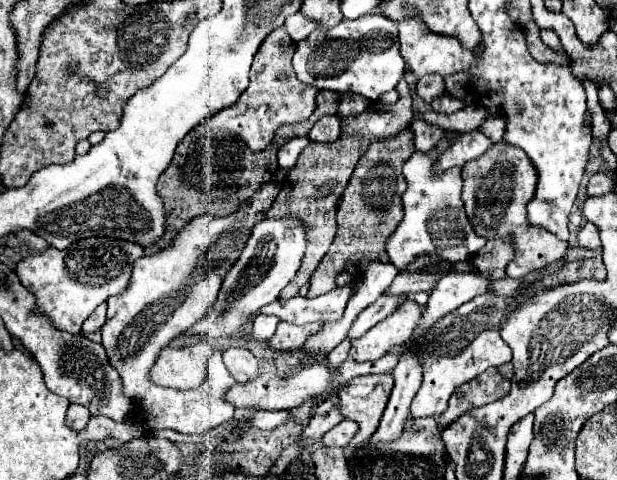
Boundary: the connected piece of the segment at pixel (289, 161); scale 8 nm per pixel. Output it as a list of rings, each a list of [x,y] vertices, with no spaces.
[[[296,136],[287,141],[278,151],[278,165],[279,169],[285,172],[291,171],[296,161],[310,140],[308,136]]]

